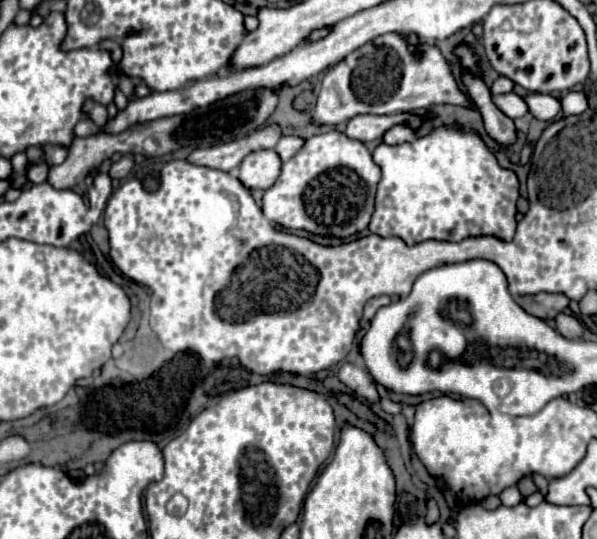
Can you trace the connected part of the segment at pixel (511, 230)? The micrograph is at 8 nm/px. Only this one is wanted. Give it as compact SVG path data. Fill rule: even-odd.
M441 125L411 143L385 145L379 143L373 151L373 161L381 167L381 181L377 187L375 213L371 217L371 233L381 237L401 237L407 245L427 239L461 241L469 235L495 235L511 241L515 235L515 203L519 197L519 179L515 171L499 165L497 157L487 149L485 141L475 131L461 131L459 125Z

